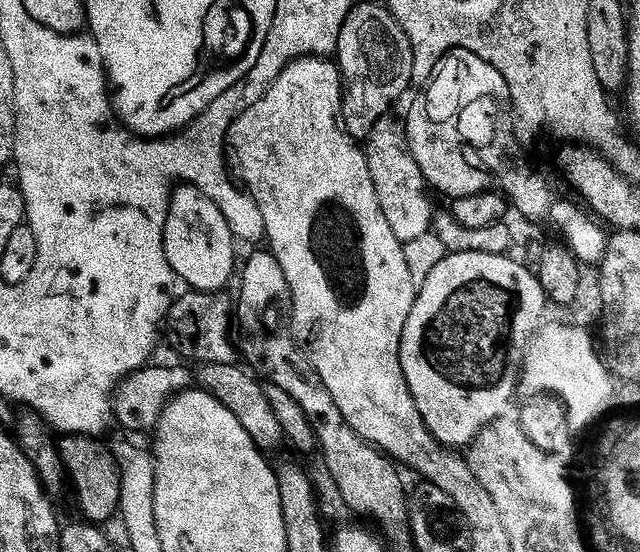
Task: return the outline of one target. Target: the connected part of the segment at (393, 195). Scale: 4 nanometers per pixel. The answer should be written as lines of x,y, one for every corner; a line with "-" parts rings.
383,124
371,138
371,148
366,149
367,165
371,171
373,184
377,190
377,200
381,202
381,214
393,229
393,234
401,241
417,238
432,231
433,207
427,197
429,185
423,177
421,166
413,156
411,137
408,129
399,124

